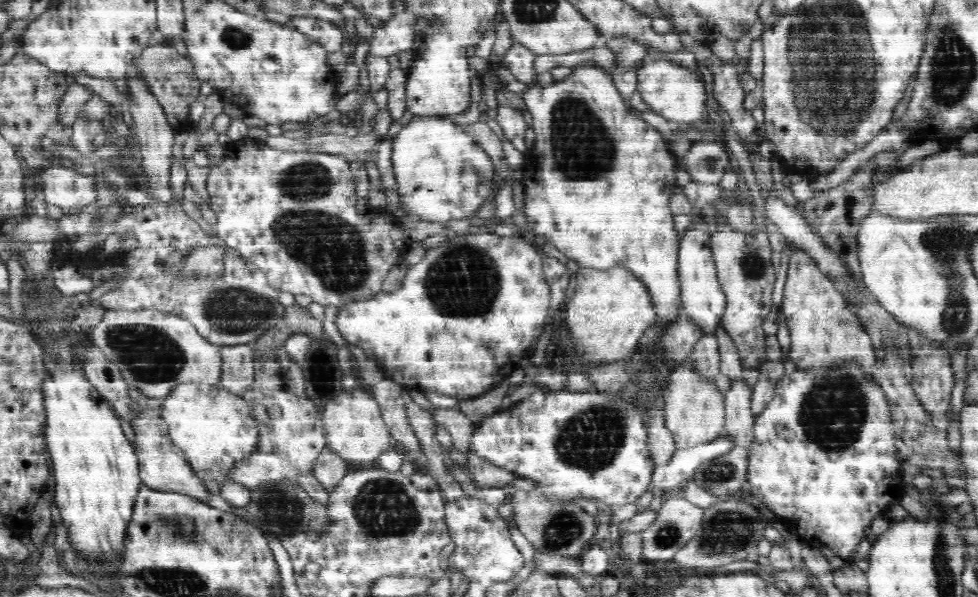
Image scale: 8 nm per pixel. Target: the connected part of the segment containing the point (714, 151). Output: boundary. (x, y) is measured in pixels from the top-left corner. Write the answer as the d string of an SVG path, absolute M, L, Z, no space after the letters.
M720 140L713 142L697 142L693 143L686 155L682 158L684 172L690 174L690 179L694 183L708 184L710 186L717 186L722 181L723 175L728 170L733 157L730 152L724 149Z

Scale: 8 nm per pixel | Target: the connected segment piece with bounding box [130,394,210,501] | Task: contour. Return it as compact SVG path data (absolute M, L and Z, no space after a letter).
M133 394L130 403L134 412L133 416L135 416L134 423L131 424L132 430L134 430L134 440L131 444L137 454L138 462L140 462L139 477L141 482L154 490L177 491L200 501L207 501L207 496L210 493L203 480L194 474L192 467L186 462L184 453L167 435L162 418L152 414L148 404L144 402L145 399L134 398Z

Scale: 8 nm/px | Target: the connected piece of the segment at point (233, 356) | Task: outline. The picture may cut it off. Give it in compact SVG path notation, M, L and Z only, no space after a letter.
M253 345L220 346L222 370L218 385L234 394L241 394L253 383L255 375L255 349Z

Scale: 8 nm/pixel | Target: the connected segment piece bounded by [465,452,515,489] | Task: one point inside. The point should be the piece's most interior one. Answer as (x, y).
(484, 474)

